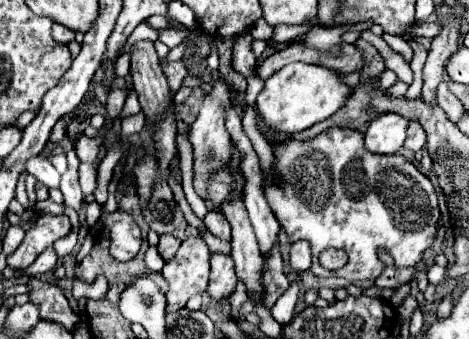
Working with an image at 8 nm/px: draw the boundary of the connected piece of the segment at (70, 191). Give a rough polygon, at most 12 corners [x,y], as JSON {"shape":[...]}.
{"shape":[[68,152],[68,170],[60,180],[64,204],[74,210],[82,206],[78,184],[80,160]]}

